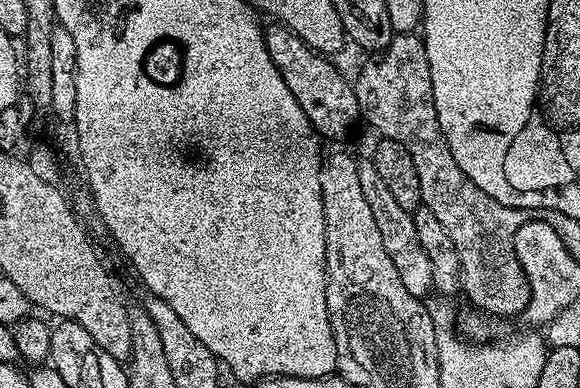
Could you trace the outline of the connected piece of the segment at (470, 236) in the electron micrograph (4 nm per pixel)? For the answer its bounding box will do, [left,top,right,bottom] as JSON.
[353,34,531,317]

